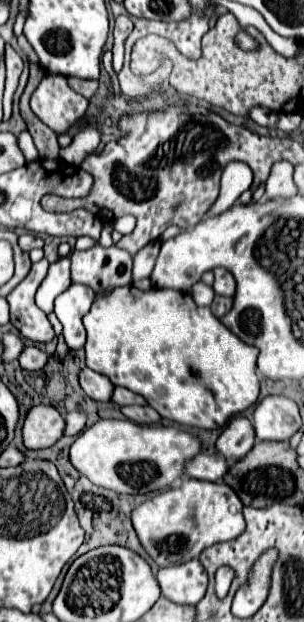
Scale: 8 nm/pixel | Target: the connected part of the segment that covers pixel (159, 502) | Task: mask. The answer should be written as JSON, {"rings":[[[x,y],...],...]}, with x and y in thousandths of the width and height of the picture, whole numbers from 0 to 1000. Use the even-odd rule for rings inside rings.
{"rings":[[[609,770],[595,783],[549,786],[438,818],[431,834],[464,876],[523,912],[602,905],[655,895],[674,879],[786,863],[806,850],[799,809],[740,777]]]}

